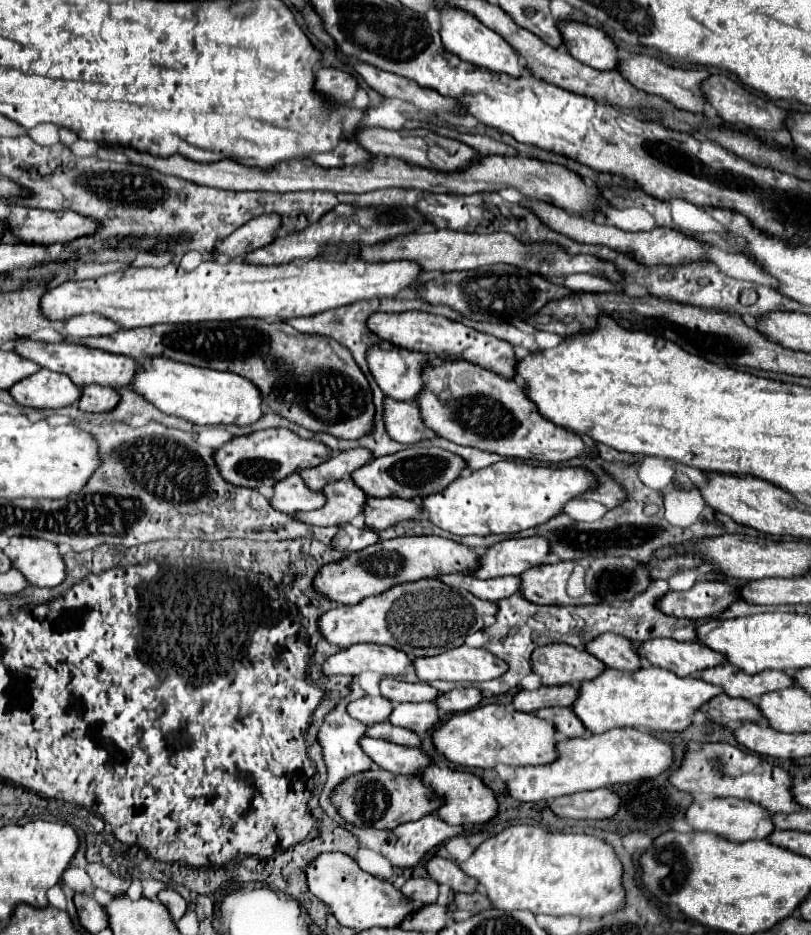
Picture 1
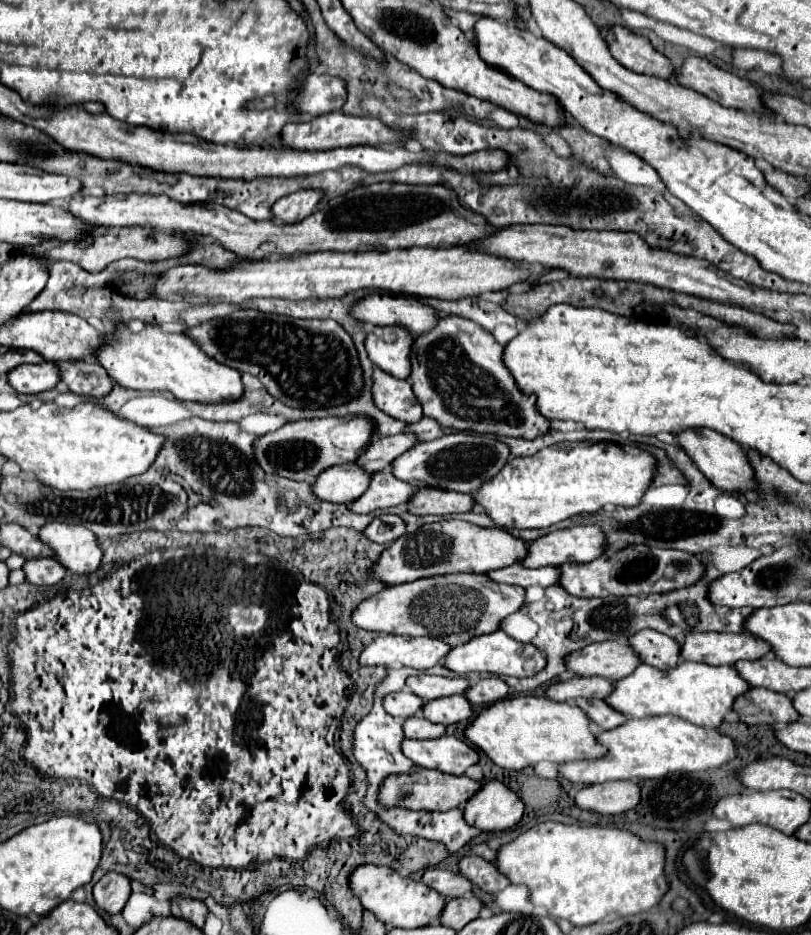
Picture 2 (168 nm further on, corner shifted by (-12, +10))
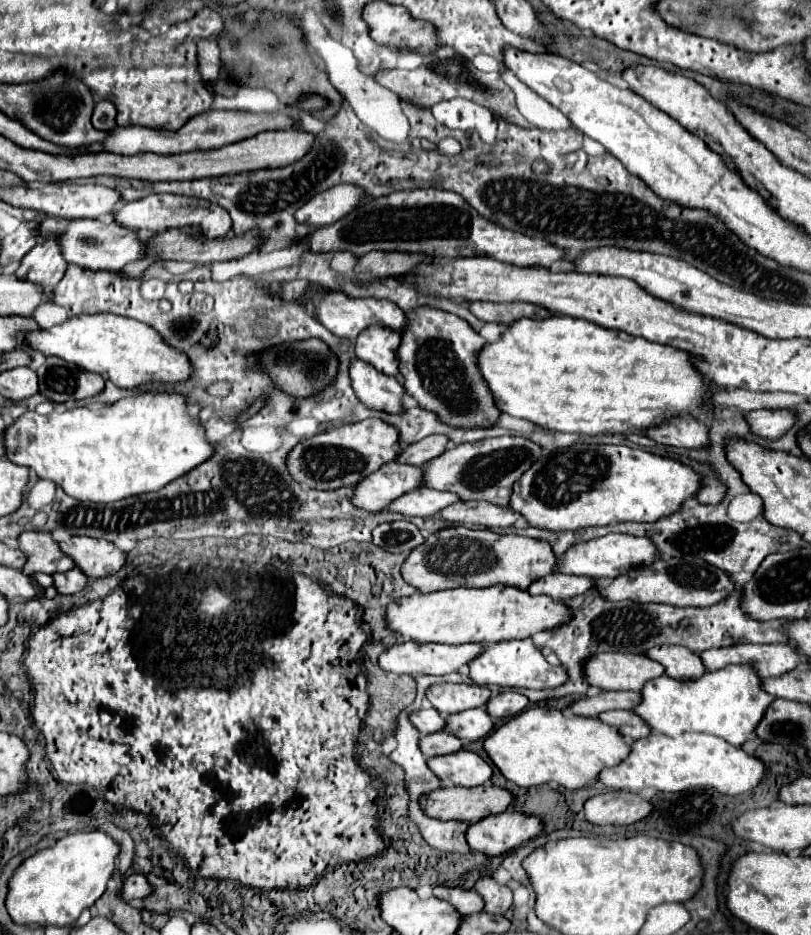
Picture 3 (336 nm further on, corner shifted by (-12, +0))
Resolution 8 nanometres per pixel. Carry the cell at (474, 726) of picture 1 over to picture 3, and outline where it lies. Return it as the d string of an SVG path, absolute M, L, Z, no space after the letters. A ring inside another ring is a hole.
M531 707L503 723L483 741L485 753L499 767L505 779L519 787L535 787L543 783L559 783L567 789L579 789L595 781L599 771L615 767L629 755L629 745L615 727L593 717L565 715L557 709Z

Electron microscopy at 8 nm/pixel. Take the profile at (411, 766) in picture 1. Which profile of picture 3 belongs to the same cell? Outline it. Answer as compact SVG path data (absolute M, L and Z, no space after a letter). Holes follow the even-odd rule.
M457 751L453 755L437 755L429 761L431 771L441 779L443 785L475 787L491 779L491 767L473 751Z

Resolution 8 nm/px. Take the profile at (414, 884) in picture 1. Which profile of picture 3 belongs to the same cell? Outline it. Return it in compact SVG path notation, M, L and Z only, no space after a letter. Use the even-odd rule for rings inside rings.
M437 885L433 887L433 895L451 903L461 915L471 915L479 913L483 909L483 899L477 895L475 889L463 889L463 887L447 887L447 885Z

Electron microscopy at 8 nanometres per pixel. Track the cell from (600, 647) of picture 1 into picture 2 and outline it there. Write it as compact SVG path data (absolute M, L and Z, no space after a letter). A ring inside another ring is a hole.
M643 629L641 633L635 633L633 637L629 637L629 645L643 657L643 663L649 663L657 669L665 671L679 665L681 645L669 635Z

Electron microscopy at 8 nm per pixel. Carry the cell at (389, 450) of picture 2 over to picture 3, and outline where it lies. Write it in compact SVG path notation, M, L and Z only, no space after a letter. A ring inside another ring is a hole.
M431 435L431 437L425 437L421 441L417 441L417 443L411 443L411 445L403 447L401 455L397 455L395 461L413 463L413 465L421 467L427 461L431 461L433 457L441 455L445 451L445 445L447 445L447 437L445 435Z

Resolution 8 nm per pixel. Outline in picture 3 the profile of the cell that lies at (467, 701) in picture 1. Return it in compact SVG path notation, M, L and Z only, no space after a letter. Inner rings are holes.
M503 691L489 699L487 715L491 715L491 719L509 719L521 713L523 709L527 709L527 705L529 701L525 695L517 691Z

